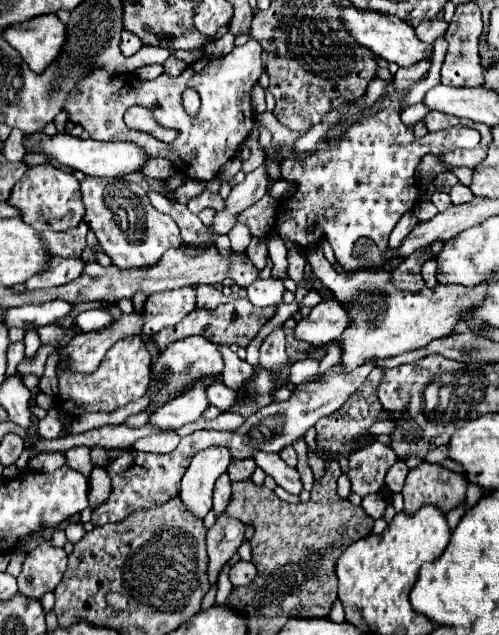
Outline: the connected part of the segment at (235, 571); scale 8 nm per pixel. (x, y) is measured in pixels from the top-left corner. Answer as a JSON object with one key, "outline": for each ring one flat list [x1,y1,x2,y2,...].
{"outline":[[239,560,229,572,229,580,233,586,245,586,255,578,255,574,257,574,257,568,253,564]]}

